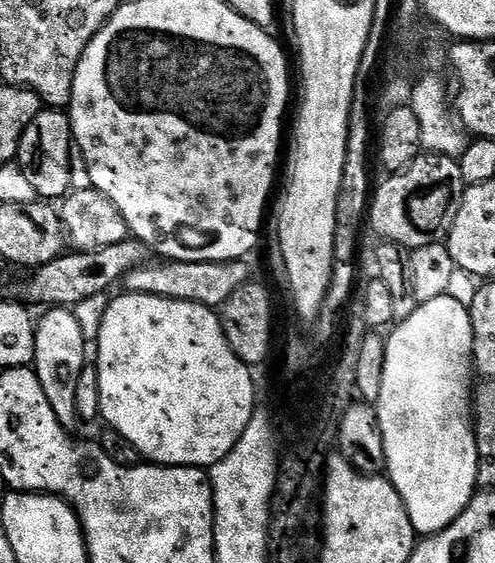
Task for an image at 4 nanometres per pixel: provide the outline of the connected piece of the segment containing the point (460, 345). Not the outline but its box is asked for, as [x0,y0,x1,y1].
[377,294,479,538]

